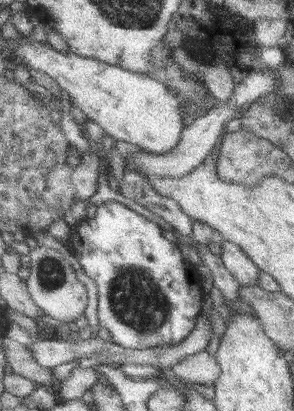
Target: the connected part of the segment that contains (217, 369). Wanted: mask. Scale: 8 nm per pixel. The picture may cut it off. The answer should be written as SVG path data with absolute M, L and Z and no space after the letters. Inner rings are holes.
M207 351L185 357L181 363L173 365L172 369L181 381L208 386L215 386L223 373L216 355Z

